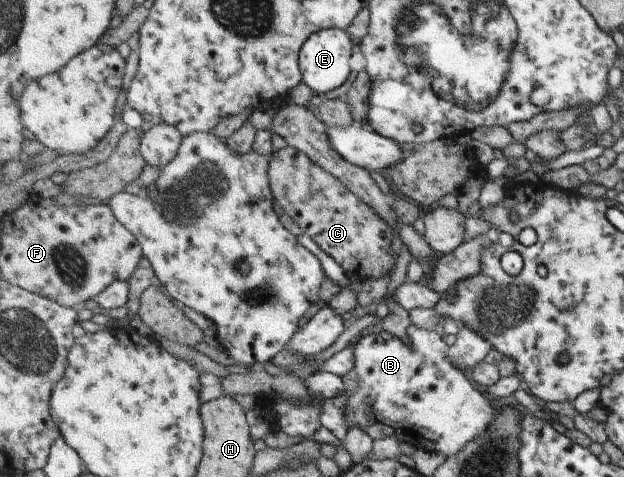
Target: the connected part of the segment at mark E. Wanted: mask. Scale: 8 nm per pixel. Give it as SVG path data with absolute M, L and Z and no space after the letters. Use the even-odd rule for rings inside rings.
M330 28L311 35L303 45L300 52L300 67L302 68L303 81L320 96L343 86L351 74L351 56L357 49L353 44L351 36L346 30L340 28Z

